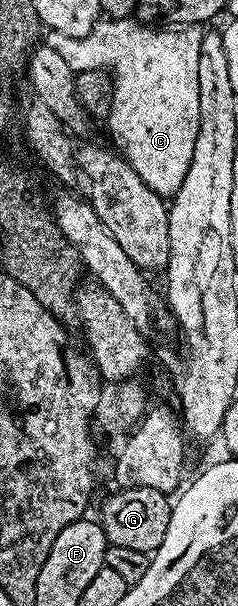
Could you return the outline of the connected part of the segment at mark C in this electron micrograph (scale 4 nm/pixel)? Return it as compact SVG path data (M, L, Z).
M128 16L120 19L105 18L92 27L90 34L86 38L70 38L65 34L49 32L46 37L46 44L65 60L68 68L76 73L80 70L98 69L99 67L114 66L113 73L113 90L112 90L112 108L106 122L106 128L112 139L117 143L119 154L127 159L128 164L142 177L142 181L146 181L146 185L152 191L161 197L175 196L180 186L184 183L184 178L188 172L188 166L192 164L192 150L194 149L194 141L198 137L198 125L200 124L200 106L198 105L198 57L200 56L200 36L201 32L195 26L188 25L183 29L161 29L156 25L147 25L143 20L135 16Z

